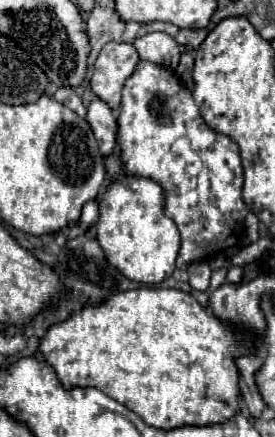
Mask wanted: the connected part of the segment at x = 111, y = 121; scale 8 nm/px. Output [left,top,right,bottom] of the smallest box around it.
[87,98,117,156]

